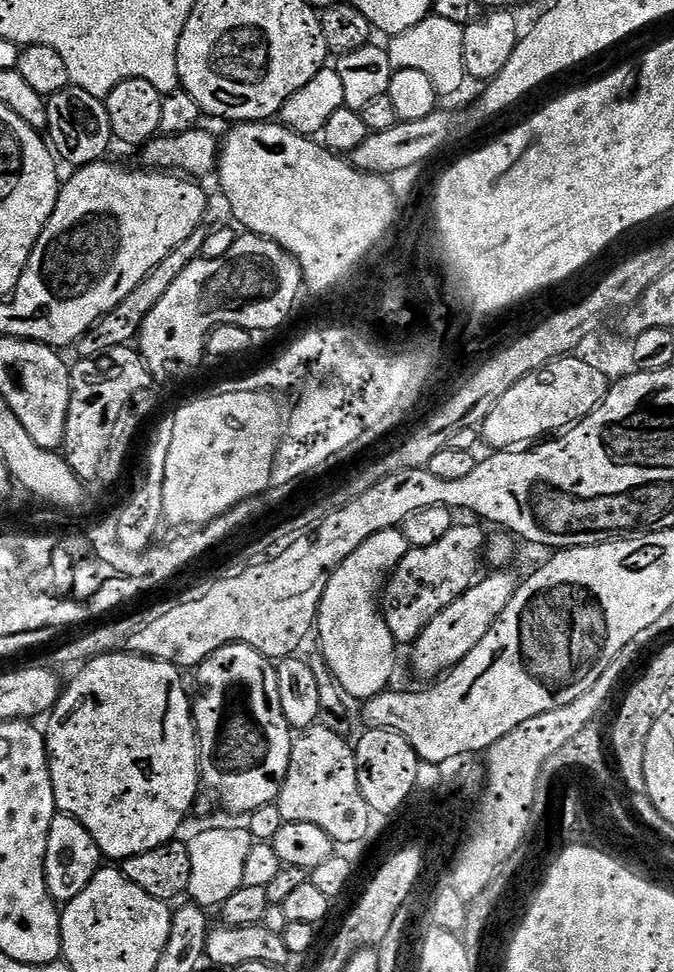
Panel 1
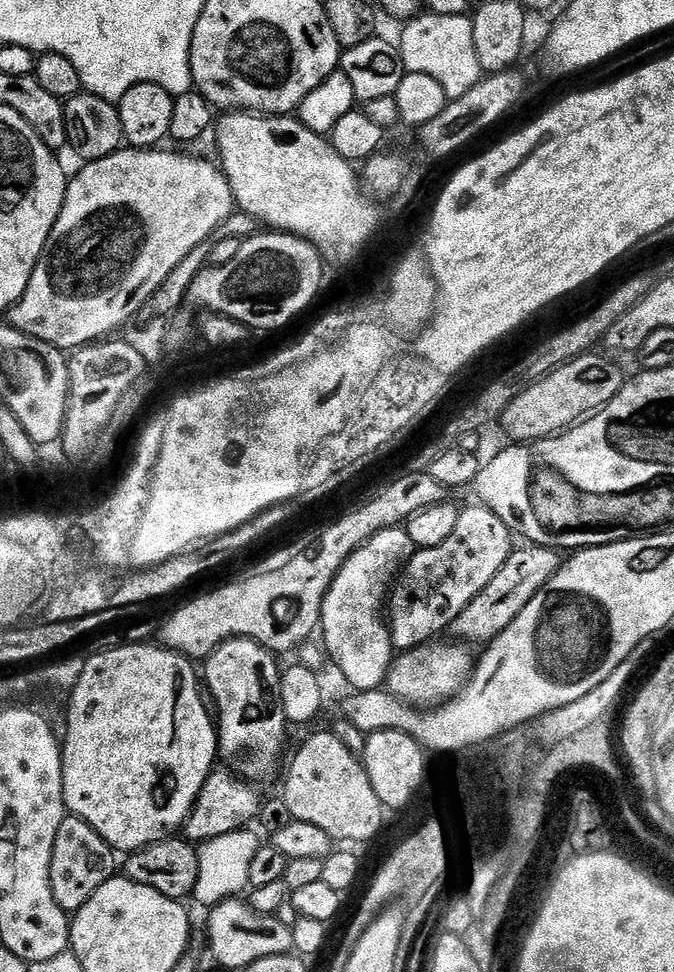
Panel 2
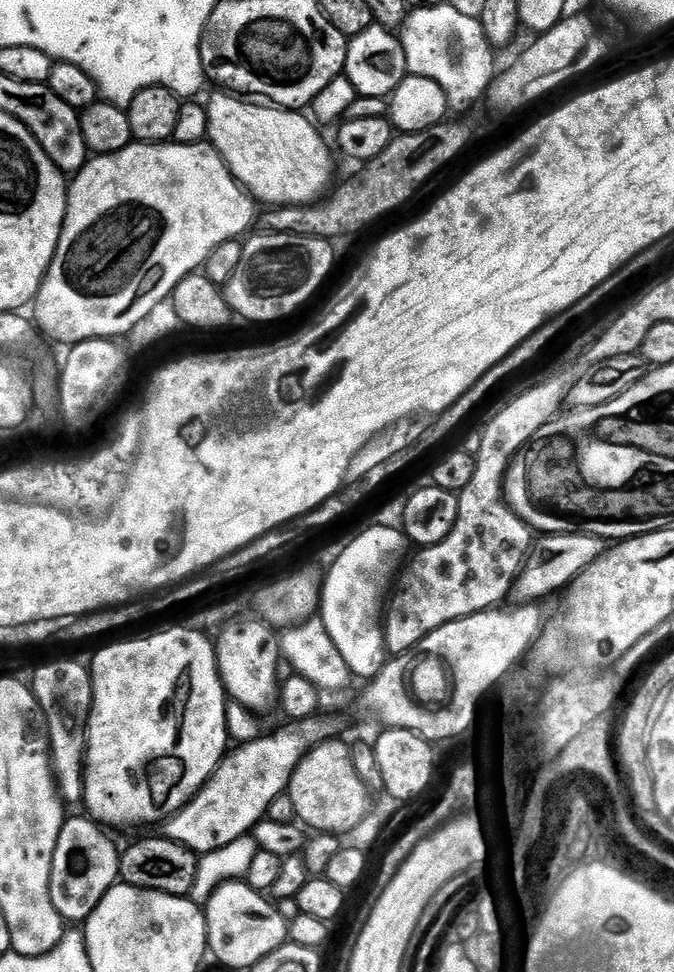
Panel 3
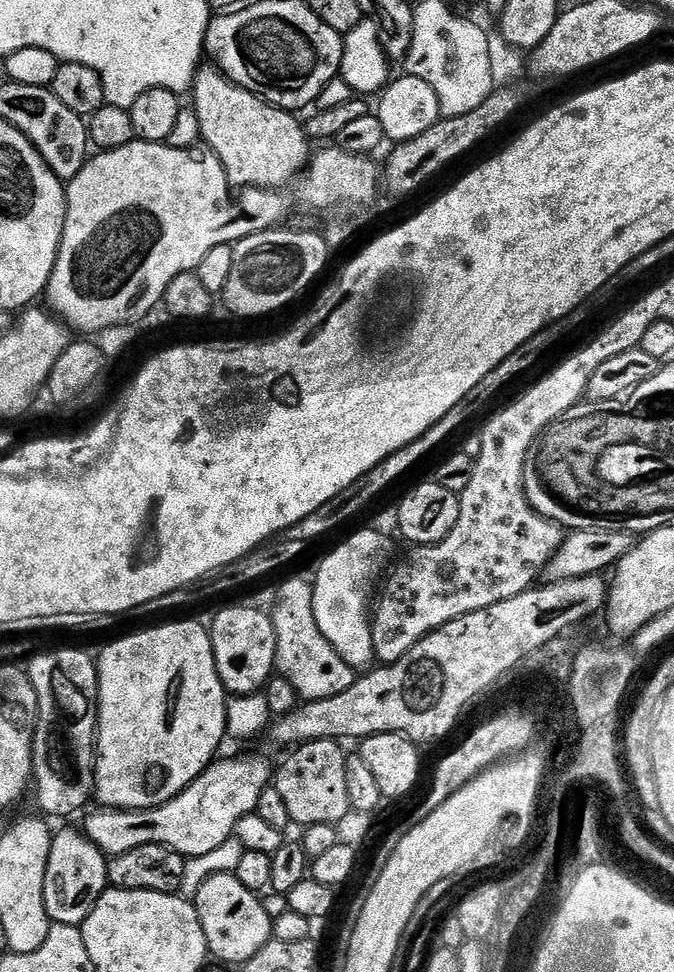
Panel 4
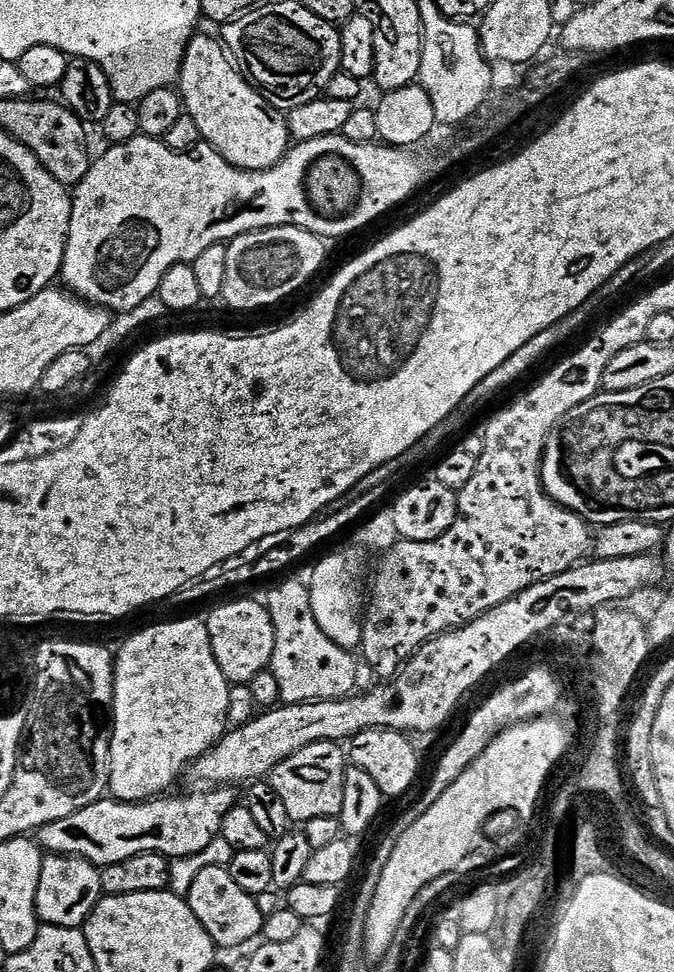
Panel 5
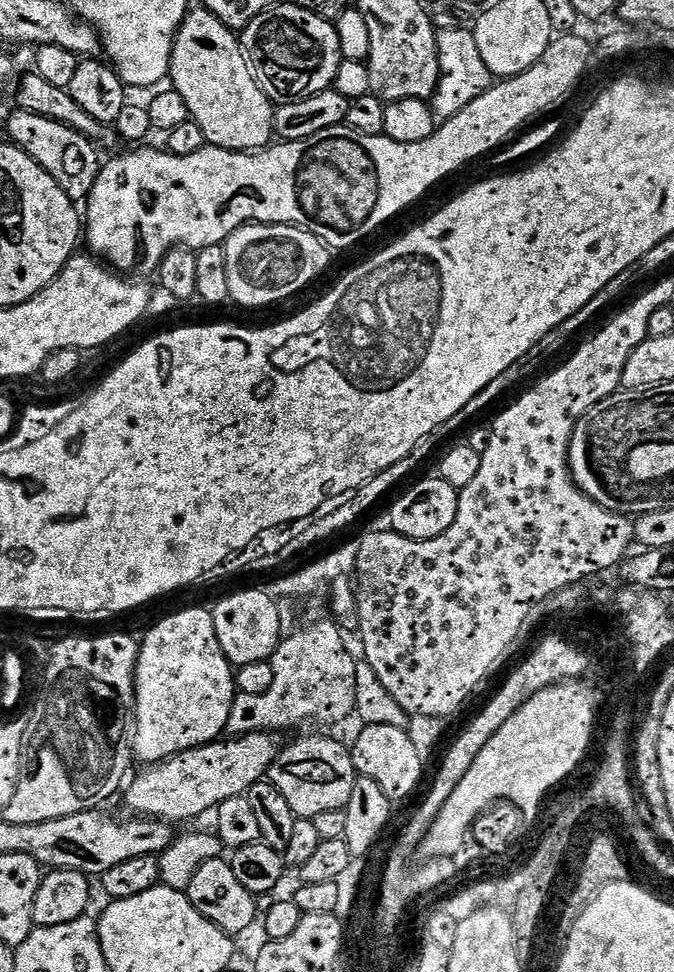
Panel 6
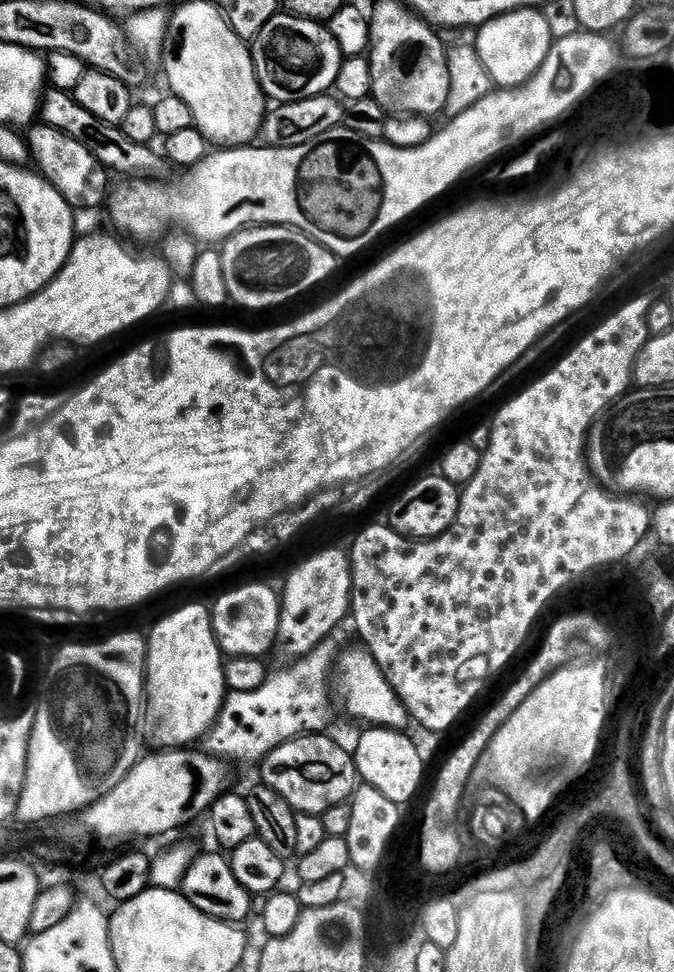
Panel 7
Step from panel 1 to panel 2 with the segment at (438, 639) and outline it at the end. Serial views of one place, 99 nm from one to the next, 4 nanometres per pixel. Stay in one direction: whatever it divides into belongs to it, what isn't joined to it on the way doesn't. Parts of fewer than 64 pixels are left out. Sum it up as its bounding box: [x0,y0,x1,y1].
[451,547,562,642]

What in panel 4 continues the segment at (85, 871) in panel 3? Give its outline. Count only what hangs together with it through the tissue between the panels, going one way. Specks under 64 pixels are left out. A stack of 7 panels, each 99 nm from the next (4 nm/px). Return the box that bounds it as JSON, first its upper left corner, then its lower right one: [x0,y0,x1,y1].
[44,828,110,925]

